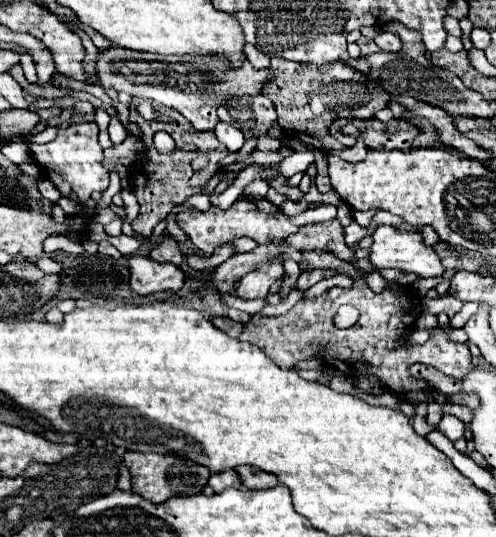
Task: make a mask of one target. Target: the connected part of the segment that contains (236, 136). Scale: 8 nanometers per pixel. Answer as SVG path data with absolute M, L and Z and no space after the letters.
M218 121L218 125L214 127L214 133L218 141L224 143L230 151L238 151L244 143L244 135L238 129L234 129L232 125L224 125L224 121Z

